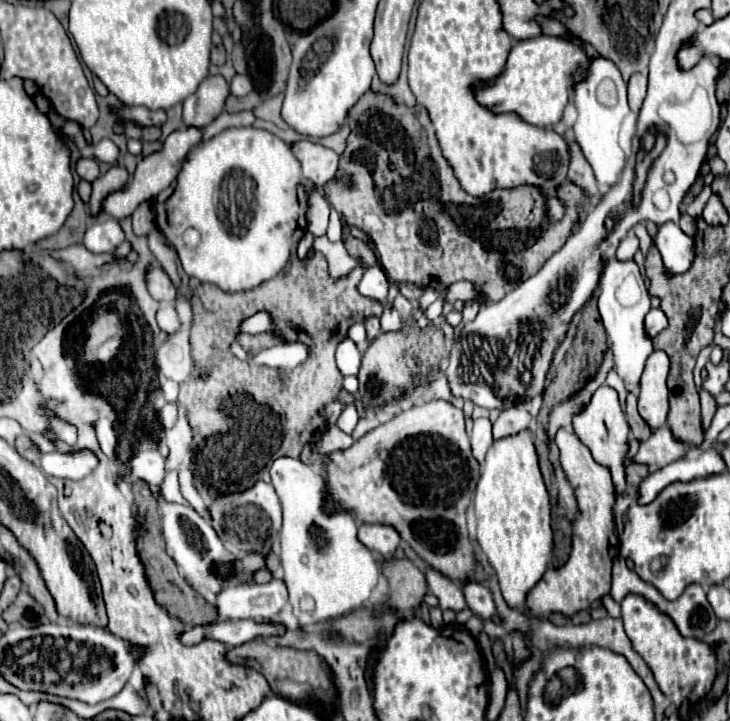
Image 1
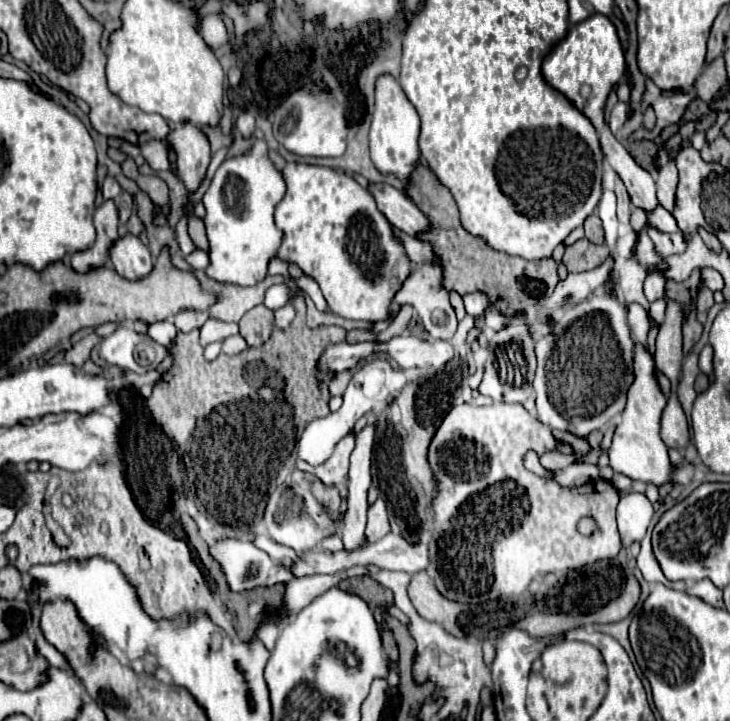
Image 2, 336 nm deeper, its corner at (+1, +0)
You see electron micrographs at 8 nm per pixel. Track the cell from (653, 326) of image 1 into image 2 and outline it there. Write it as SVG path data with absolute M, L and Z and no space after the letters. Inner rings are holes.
M654 269L654 273L650 273L646 277L646 283L644 283L644 295L650 303L658 301L664 297L664 285L666 285L666 279L660 275L658 269Z

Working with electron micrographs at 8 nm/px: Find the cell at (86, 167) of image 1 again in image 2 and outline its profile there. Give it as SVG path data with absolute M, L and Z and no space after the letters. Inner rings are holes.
M106 177L104 183L102 183L102 193L104 193L104 199L114 199L118 193L120 193L120 185L114 177Z

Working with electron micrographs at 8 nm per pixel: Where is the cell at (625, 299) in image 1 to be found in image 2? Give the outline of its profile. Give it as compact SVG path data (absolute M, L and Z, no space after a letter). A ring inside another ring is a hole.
M634 343L634 381L626 397L626 409L620 413L620 421L608 449L610 467L616 473L624 473L634 481L650 481L656 487L666 481L672 481L673 486L690 482L694 475L694 466L688 463L682 468L681 474L674 473L668 459L668 447L660 439L660 415L666 405L666 397L662 393L662 387L658 385L654 359L650 351L640 343Z

